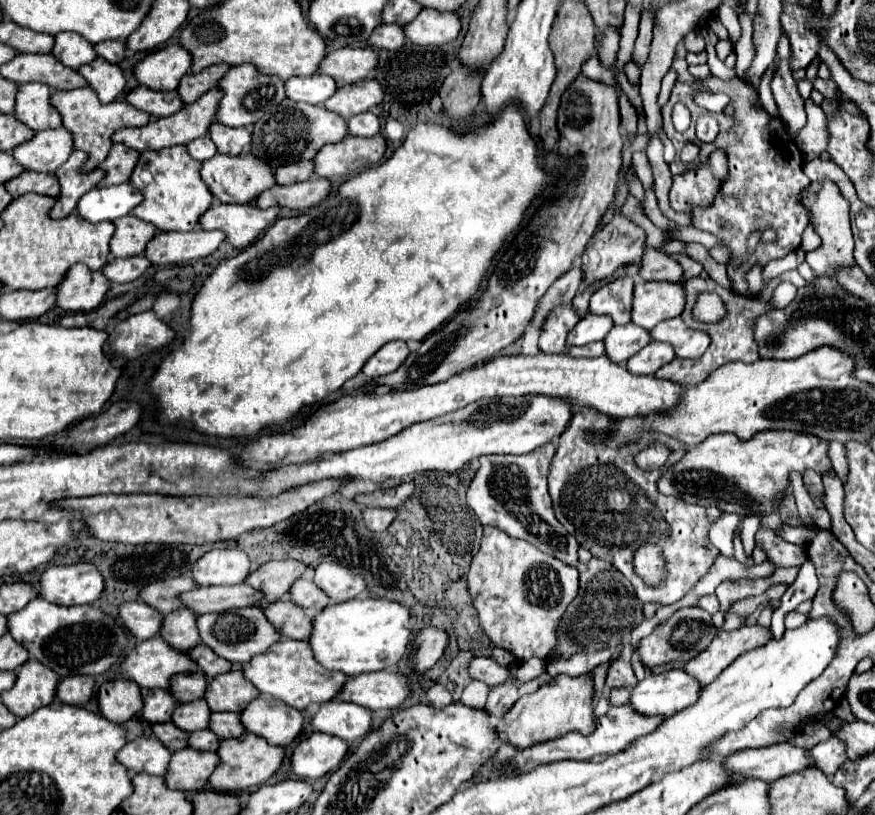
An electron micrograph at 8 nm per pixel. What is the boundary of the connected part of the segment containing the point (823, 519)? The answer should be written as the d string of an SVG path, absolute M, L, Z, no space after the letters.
M795 473L793 479L791 479L791 487L793 487L793 493L795 493L795 501L797 501L797 509L799 509L799 519L805 523L805 525L827 525L831 523L829 519L829 513L825 509L817 509L803 485L803 481L799 479L799 475Z

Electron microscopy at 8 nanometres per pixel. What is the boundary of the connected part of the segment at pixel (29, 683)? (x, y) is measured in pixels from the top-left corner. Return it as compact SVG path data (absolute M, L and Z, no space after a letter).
M29 659L17 671L13 689L1 693L1 701L15 717L23 719L55 699L57 681L59 679L51 669L45 669L39 661Z

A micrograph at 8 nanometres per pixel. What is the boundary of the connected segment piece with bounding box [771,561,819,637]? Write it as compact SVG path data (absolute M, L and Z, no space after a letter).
M805 561L801 565L801 571L797 575L797 579L787 587L785 595L781 597L781 605L779 609L775 609L773 613L773 621L771 621L771 629L773 629L773 637L781 637L783 631L785 631L785 625L783 625L783 619L785 615L795 609L797 605L807 601L807 599L813 599L815 593L817 593L817 575L815 575L815 569L811 565L811 561Z

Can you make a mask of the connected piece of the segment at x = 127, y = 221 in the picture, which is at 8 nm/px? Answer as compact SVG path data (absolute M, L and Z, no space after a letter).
M125 215L113 221L115 233L109 245L111 257L133 257L145 251L147 241L157 233L157 229L133 215Z

